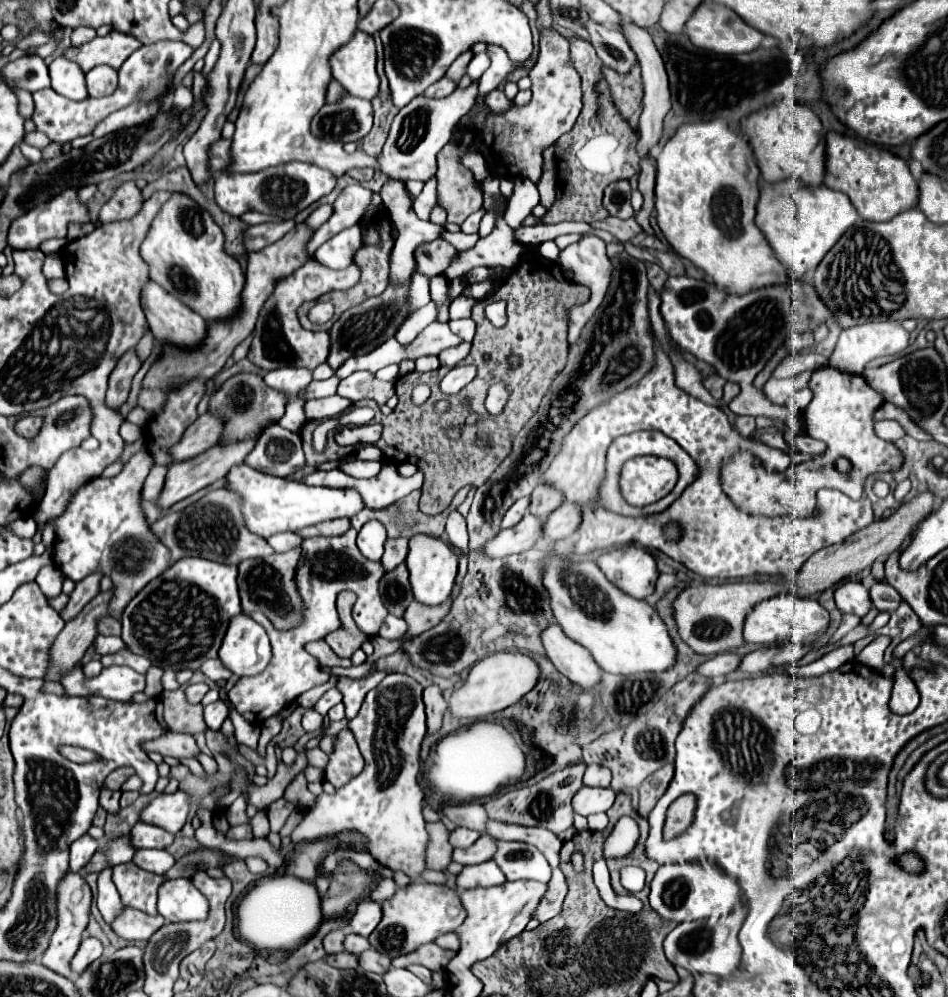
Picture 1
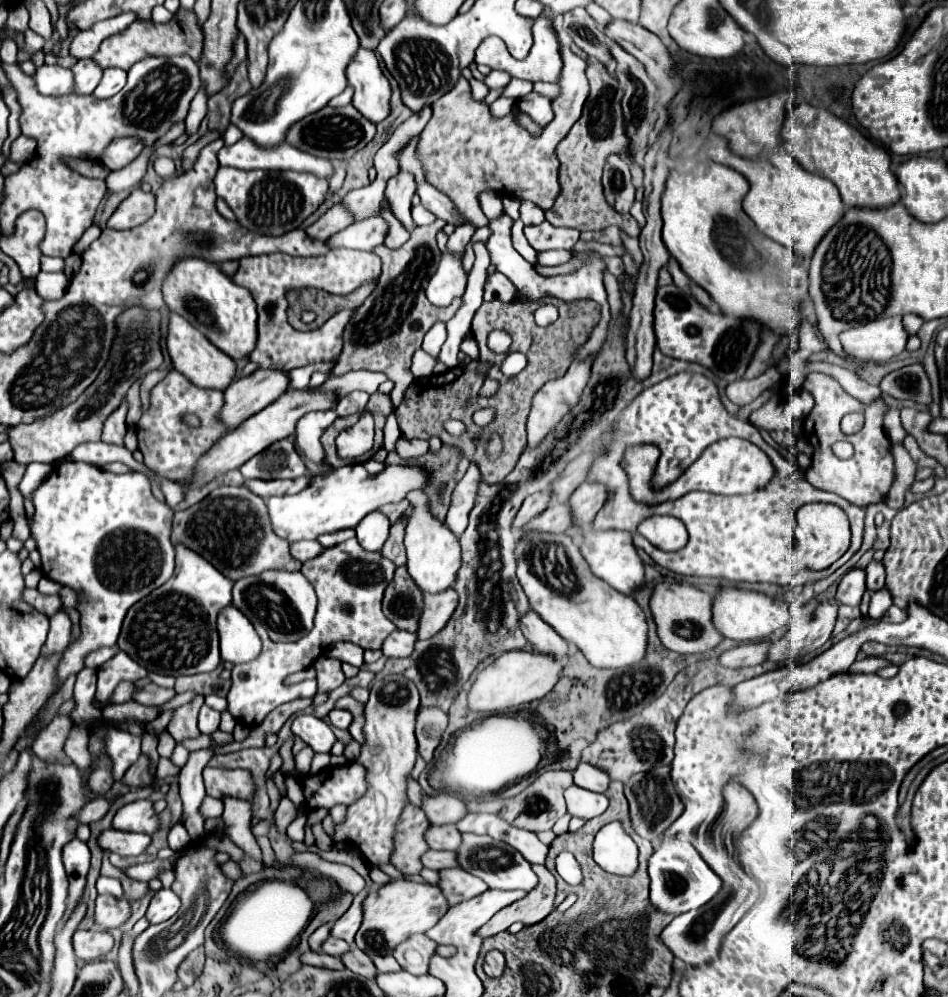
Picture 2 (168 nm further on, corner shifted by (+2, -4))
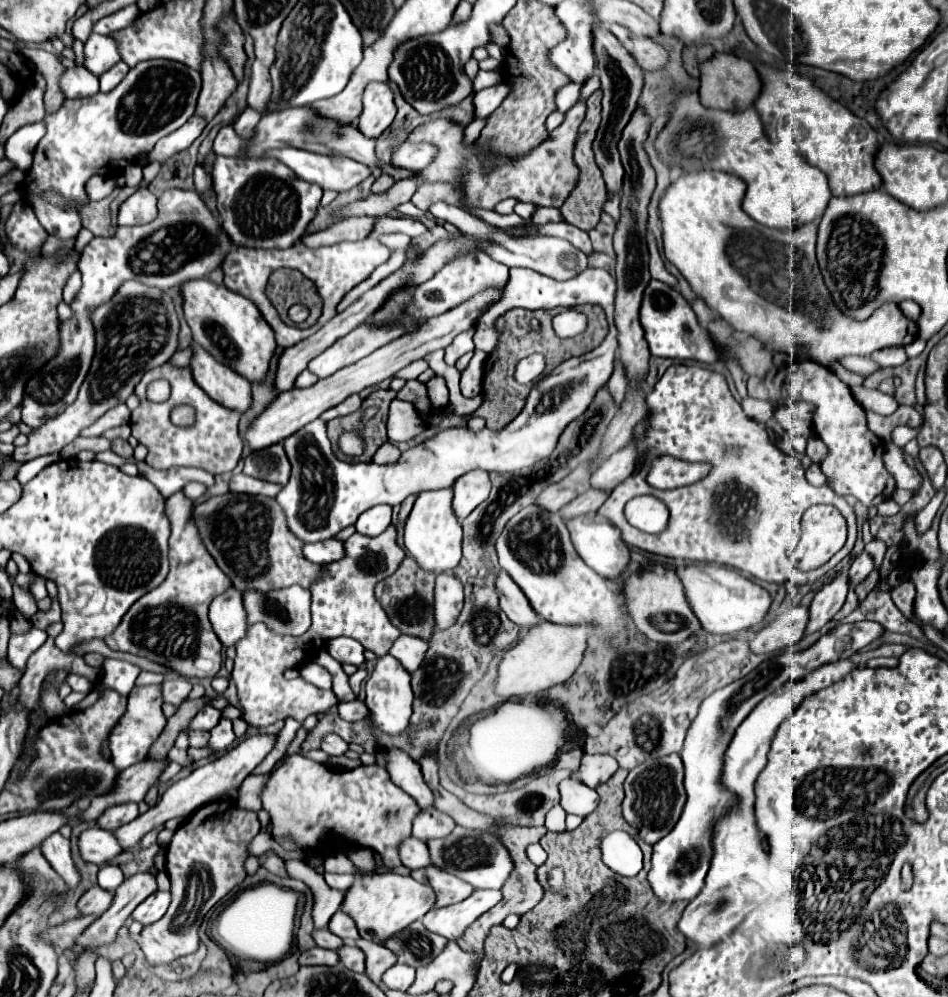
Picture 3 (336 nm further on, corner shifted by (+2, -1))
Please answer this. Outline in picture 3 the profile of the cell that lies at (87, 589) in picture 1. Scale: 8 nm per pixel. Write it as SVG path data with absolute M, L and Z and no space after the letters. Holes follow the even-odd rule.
M49 638L37 650L37 654L29 656L29 666L25 668L25 674L17 684L17 688L21 690L21 698L17 698L17 702L21 702L21 706L29 706L29 712L33 712L39 702L41 682L51 670L57 670L59 666L69 666L69 672L77 672L91 682L97 682L103 676L101 668L85 666L85 660L81 656L61 654L61 650L53 644L53 638Z

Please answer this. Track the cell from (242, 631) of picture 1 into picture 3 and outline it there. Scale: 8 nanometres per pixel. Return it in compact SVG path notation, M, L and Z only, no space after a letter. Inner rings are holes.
M231 586L225 590L225 594L213 598L209 606L209 620L223 646L233 646L237 640L241 640L247 630L241 592Z

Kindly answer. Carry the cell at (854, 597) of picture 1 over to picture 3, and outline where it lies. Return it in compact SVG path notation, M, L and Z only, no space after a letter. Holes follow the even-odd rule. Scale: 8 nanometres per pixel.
M861 552L861 554L855 558L855 562L851 564L851 570L849 570L851 586L857 586L859 582L863 582L873 568L875 568L873 558L871 558L867 552Z

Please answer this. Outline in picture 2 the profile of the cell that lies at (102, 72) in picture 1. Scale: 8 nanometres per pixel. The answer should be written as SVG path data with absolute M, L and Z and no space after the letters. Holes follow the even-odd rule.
M105 69L93 95L99 99L109 99L121 91L121 87L125 85L125 79L127 79L127 73L123 69Z

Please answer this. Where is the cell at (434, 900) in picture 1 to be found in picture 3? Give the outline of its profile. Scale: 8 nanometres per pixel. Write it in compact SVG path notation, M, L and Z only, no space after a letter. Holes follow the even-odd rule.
M373 872L371 876L355 876L355 882L345 890L345 898L339 910L349 914L361 938L383 944L393 934L407 928L411 922L425 916L435 904L435 892L431 886L425 886L411 876L399 876L393 872Z

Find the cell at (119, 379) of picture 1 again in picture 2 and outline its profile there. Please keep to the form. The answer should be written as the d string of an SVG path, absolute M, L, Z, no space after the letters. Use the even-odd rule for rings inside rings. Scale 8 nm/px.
M123 399L121 405L107 417L105 427L103 427L103 441L105 443L123 445L123 437L125 437L125 431L127 431L127 423L125 423L127 409L129 409L129 403L127 403L127 399Z

